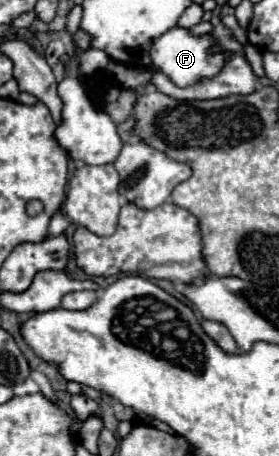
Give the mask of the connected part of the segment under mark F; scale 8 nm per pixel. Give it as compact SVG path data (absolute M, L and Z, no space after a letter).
M172 27L170 31L166 31L166 35L160 35L152 47L150 47L150 59L152 65L166 73L178 87L186 87L190 83L196 83L198 79L216 75L222 69L224 59L230 55L230 51L222 51L216 55L208 55L208 49L214 45L214 39L208 35L202 37L192 37L188 33L188 29L180 29L180 27Z

